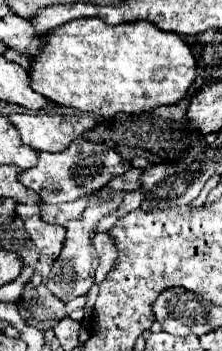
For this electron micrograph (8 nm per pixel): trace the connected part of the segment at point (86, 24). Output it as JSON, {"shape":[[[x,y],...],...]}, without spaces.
{"shape":[[[82,18],[62,24],[48,34],[46,50],[32,58],[30,82],[36,92],[52,100],[54,104],[72,106],[82,112],[94,112],[98,116],[114,116],[118,112],[140,114],[158,106],[170,106],[180,102],[196,80],[194,56],[188,44],[176,32],[164,32],[150,22],[118,24],[110,26],[98,18]]]}

